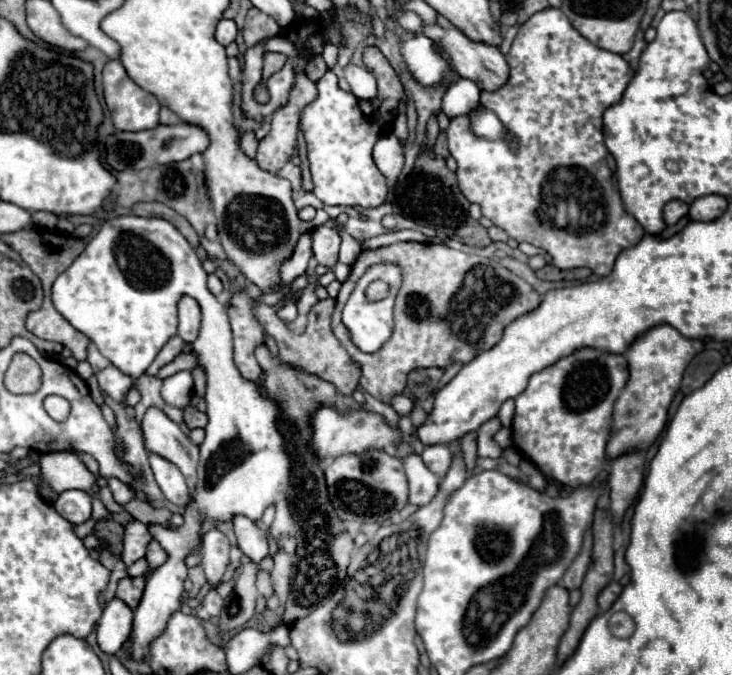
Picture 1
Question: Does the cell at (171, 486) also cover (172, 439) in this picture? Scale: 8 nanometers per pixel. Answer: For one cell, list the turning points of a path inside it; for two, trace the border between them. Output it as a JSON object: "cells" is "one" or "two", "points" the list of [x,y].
{"cells":"two","points":[[148,454],[155,453],[155,455],[160,455],[163,459],[167,459],[167,461],[175,464],[185,476],[186,484],[192,495]]}

